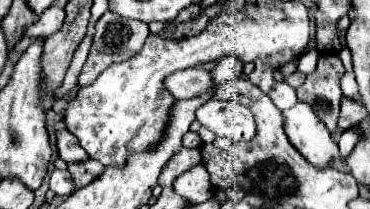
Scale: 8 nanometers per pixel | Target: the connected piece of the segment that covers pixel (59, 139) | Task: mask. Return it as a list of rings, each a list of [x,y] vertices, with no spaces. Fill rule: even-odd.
[[[58,130],[56,132],[56,146],[58,146],[58,156],[66,162],[72,160],[88,160],[88,154],[80,144],[76,142],[76,136],[72,136],[68,130]]]

